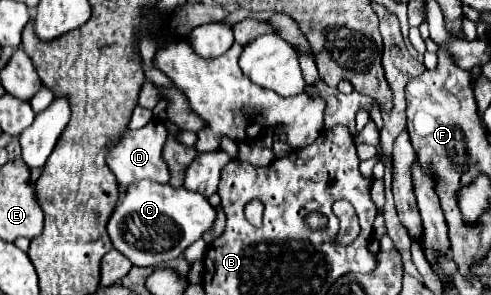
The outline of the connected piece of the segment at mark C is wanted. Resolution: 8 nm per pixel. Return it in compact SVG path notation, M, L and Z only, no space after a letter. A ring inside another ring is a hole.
M139 180L127 186L125 194L121 194L121 200L107 222L107 234L113 248L119 250L133 266L155 268L183 254L189 244L199 240L203 232L213 226L215 216L215 208L197 192L153 180ZM127 236L133 240L127 240Z

